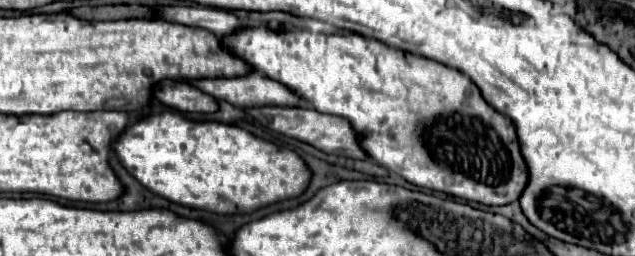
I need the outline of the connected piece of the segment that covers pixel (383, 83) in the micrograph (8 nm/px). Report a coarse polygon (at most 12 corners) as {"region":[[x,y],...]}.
{"region":[[359,34],[221,42],[415,186],[529,182],[511,118],[455,68]]}

